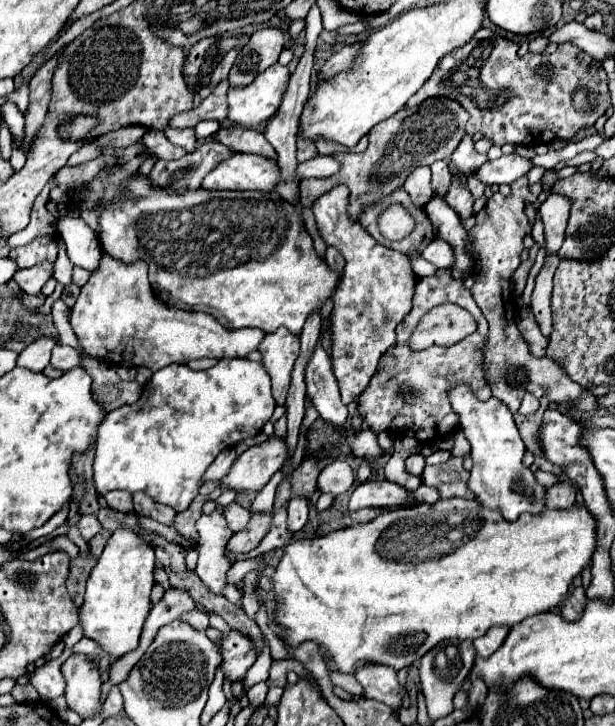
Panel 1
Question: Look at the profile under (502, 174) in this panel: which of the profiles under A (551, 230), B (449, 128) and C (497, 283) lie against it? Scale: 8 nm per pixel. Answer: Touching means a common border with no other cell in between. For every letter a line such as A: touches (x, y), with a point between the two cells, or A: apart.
A: apart
B: apart
C: touches (518, 178)

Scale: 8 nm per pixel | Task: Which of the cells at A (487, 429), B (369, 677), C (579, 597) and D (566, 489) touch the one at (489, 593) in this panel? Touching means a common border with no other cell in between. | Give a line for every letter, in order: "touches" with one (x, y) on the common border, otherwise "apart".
A: touches (504, 518)
B: touches (376, 663)
C: touches (565, 598)
D: touches (561, 509)

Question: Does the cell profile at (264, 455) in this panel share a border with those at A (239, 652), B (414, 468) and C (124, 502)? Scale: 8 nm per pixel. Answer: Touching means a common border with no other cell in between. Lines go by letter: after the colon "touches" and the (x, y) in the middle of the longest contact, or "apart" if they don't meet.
A: apart
B: apart
C: apart

